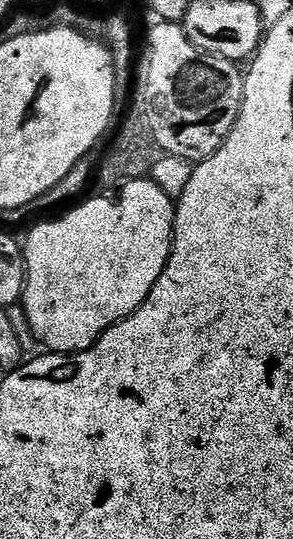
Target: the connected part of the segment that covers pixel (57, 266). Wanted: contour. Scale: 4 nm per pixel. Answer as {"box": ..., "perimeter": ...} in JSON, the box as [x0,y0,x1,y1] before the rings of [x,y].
{"box":[21,178,176,354],"perimeter":[[[138,178],[136,182],[125,184],[118,191],[116,202],[111,196],[99,197],[103,198],[80,201],[76,210],[60,213],[55,216],[60,218],[52,222],[40,221],[32,225],[27,242],[25,238],[23,259],[27,262],[27,283],[23,286],[21,307],[36,340],[56,354],[88,350],[108,328],[137,312],[149,292],[153,292],[153,284],[157,284],[161,272],[165,272],[165,264],[171,255],[176,203],[161,192],[156,182]]]}

